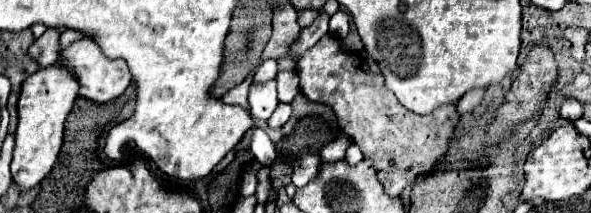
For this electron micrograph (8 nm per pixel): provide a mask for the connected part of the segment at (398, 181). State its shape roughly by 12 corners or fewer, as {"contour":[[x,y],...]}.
{"contour":[[322,36],[300,90],[328,104],[400,194],[450,148],[448,104],[406,110],[384,76]]}

